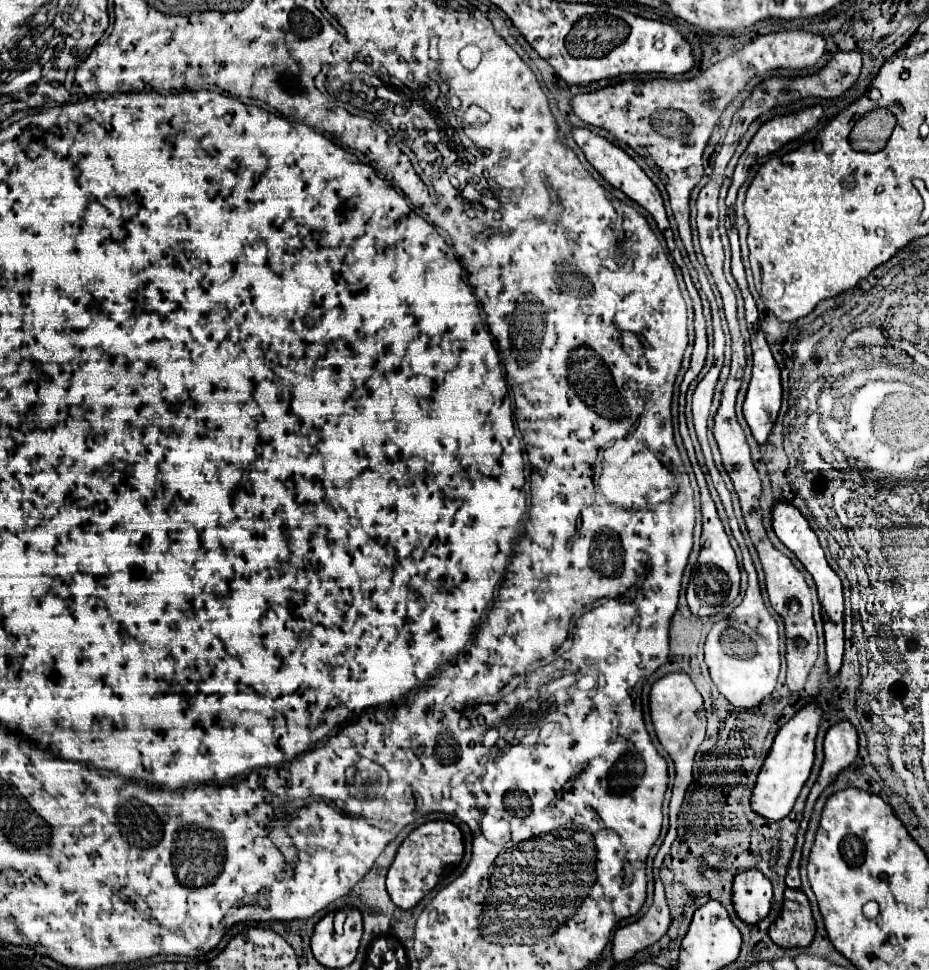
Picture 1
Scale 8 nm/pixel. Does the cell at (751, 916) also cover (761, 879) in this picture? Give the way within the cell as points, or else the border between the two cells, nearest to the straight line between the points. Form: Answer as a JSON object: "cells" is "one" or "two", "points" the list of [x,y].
{"cells":"one","points":[[755,897]]}

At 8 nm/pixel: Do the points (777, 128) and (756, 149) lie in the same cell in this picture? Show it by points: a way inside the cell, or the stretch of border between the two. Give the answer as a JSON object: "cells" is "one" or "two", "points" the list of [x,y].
{"cells":"one","points":[[768,138]]}

